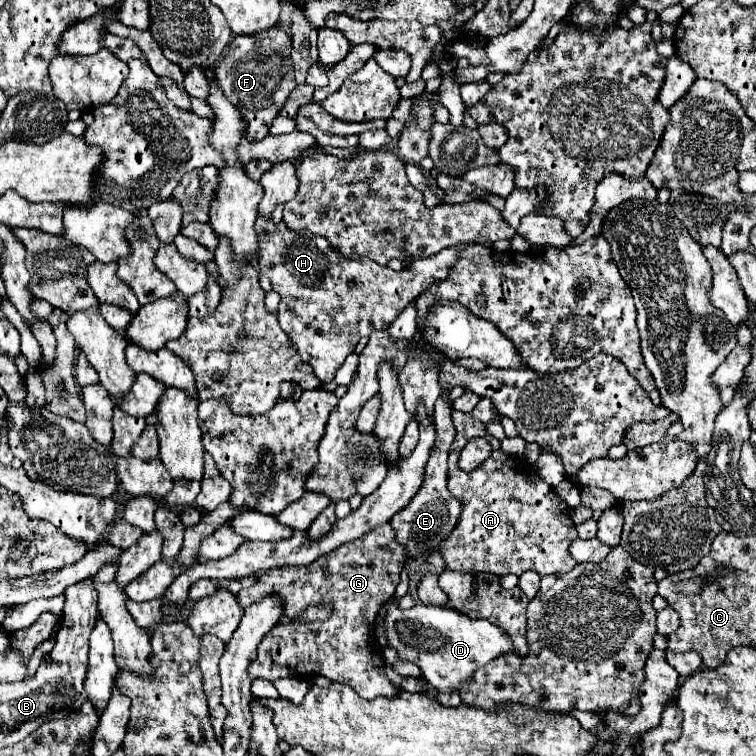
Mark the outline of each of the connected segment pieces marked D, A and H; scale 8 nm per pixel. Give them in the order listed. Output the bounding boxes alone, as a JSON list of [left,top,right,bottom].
[[381,596,513,690],[441,410,577,576],[255,214,461,382]]

